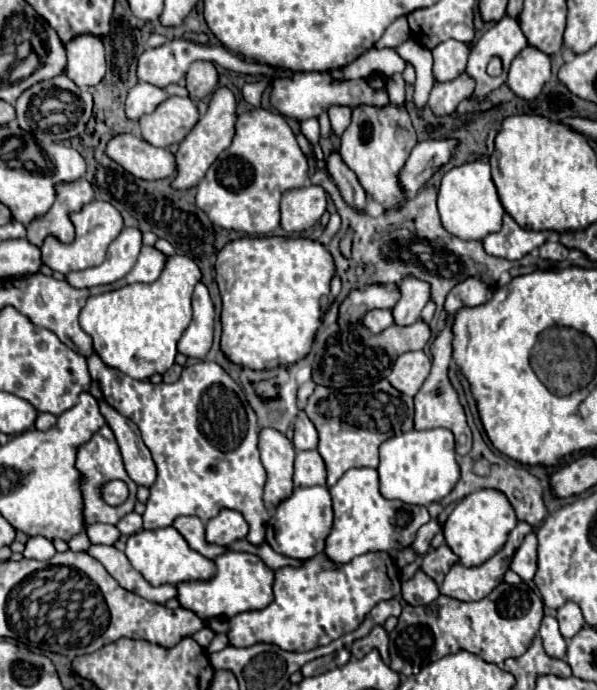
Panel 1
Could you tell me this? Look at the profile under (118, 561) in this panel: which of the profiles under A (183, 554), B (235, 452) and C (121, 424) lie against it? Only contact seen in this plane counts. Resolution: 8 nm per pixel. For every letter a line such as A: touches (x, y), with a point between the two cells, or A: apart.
A: touches (143, 576)
B: apart
C: apart

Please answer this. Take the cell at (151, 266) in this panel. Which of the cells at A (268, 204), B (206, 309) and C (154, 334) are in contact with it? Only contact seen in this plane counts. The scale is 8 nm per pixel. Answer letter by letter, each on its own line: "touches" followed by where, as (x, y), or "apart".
A: apart
B: apart
C: touches (143, 283)

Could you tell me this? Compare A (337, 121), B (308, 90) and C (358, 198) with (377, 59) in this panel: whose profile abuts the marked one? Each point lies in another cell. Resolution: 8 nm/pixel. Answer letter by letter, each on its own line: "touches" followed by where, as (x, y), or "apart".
A: apart
B: touches (353, 79)
C: apart

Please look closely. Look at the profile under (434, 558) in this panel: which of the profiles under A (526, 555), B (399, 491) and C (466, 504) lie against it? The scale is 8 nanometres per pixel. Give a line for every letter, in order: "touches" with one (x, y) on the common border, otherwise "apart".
A: apart
B: apart
C: touches (452, 551)

